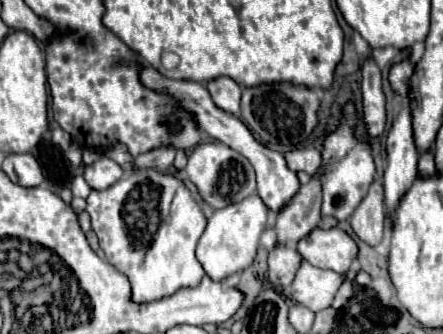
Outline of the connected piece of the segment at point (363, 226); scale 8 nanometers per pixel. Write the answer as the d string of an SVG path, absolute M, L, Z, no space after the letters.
M374 181L362 199L362 203L356 207L356 211L350 217L350 225L354 233L366 241L368 245L378 245L384 237L384 191L382 183Z

